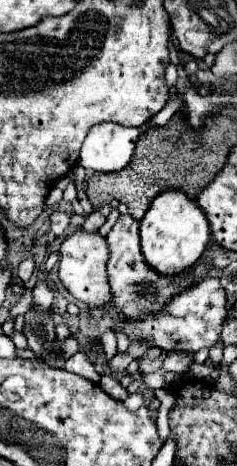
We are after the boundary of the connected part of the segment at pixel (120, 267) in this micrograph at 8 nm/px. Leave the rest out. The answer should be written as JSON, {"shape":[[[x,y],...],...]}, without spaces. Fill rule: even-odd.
{"shape":[[[120,215],[116,225],[112,227],[112,231],[106,237],[108,241],[108,251],[110,251],[110,259],[108,259],[108,281],[110,281],[110,293],[112,293],[112,301],[110,307],[116,309],[120,315],[124,315],[124,319],[128,321],[138,321],[138,319],[146,319],[148,315],[156,315],[158,311],[162,311],[162,307],[166,307],[178,293],[186,291],[188,285],[192,281],[198,281],[202,277],[202,273],[208,273],[214,265],[212,263],[198,263],[192,267],[192,273],[186,275],[160,275],[156,269],[152,269],[144,255],[142,255],[142,245],[140,245],[140,223],[130,217],[130,215]]]}

